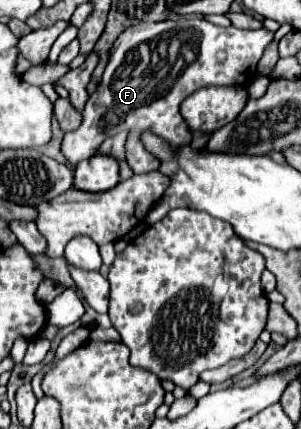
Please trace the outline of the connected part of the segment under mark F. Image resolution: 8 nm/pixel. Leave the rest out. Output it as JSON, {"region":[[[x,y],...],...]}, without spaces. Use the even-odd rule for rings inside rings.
{"region":[[[179,18],[179,20],[163,20],[163,22],[139,22],[131,28],[127,28],[113,44],[109,54],[109,64],[103,72],[103,78],[97,86],[97,90],[91,94],[85,110],[83,110],[83,124],[63,136],[61,142],[61,154],[65,160],[69,160],[73,166],[77,166],[83,160],[89,160],[97,154],[97,146],[107,138],[121,130],[129,130],[128,156],[126,161],[131,166],[133,174],[147,174],[159,168],[159,160],[153,154],[147,154],[143,150],[143,144],[139,142],[139,136],[143,130],[151,130],[157,136],[163,136],[171,146],[181,146],[191,142],[191,132],[179,114],[179,104],[185,96],[193,94],[199,88],[205,86],[235,86],[245,84],[257,70],[257,62],[263,56],[265,46],[273,40],[273,32],[261,28],[261,30],[241,30],[235,26],[221,28],[205,18]]]}

